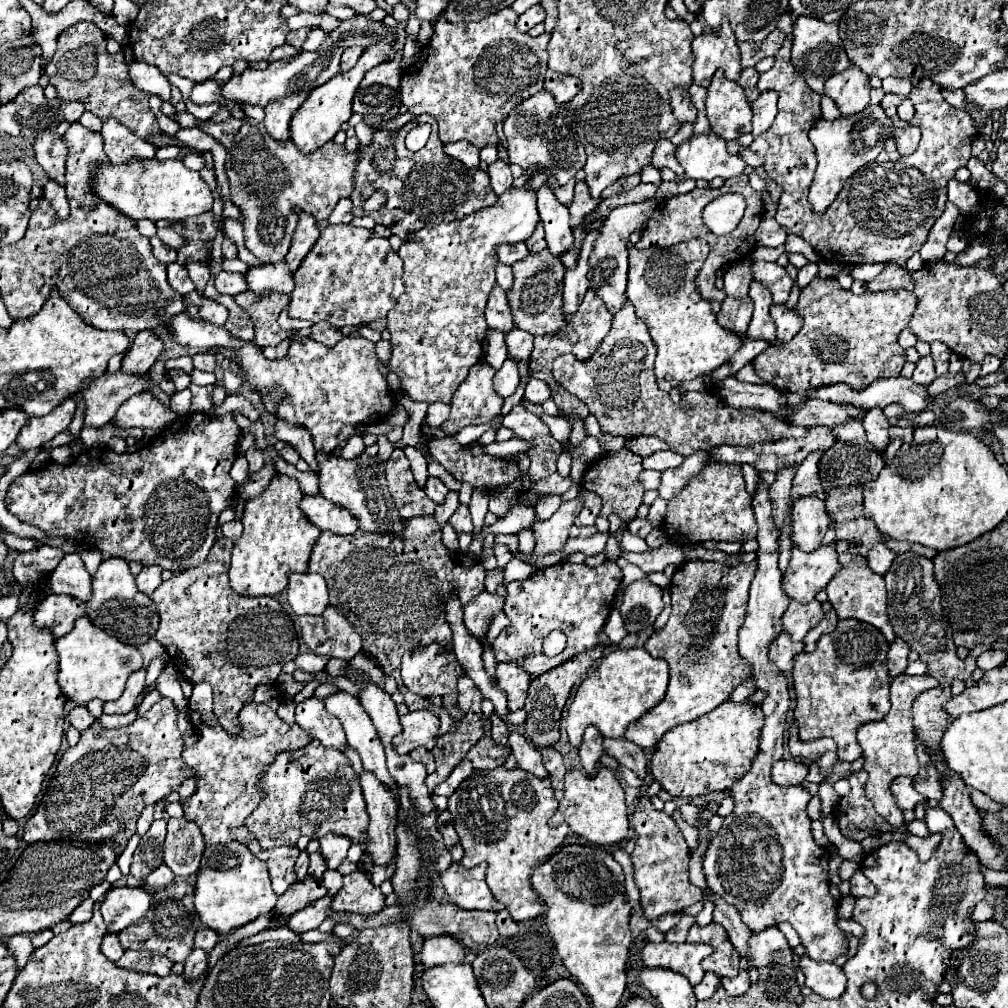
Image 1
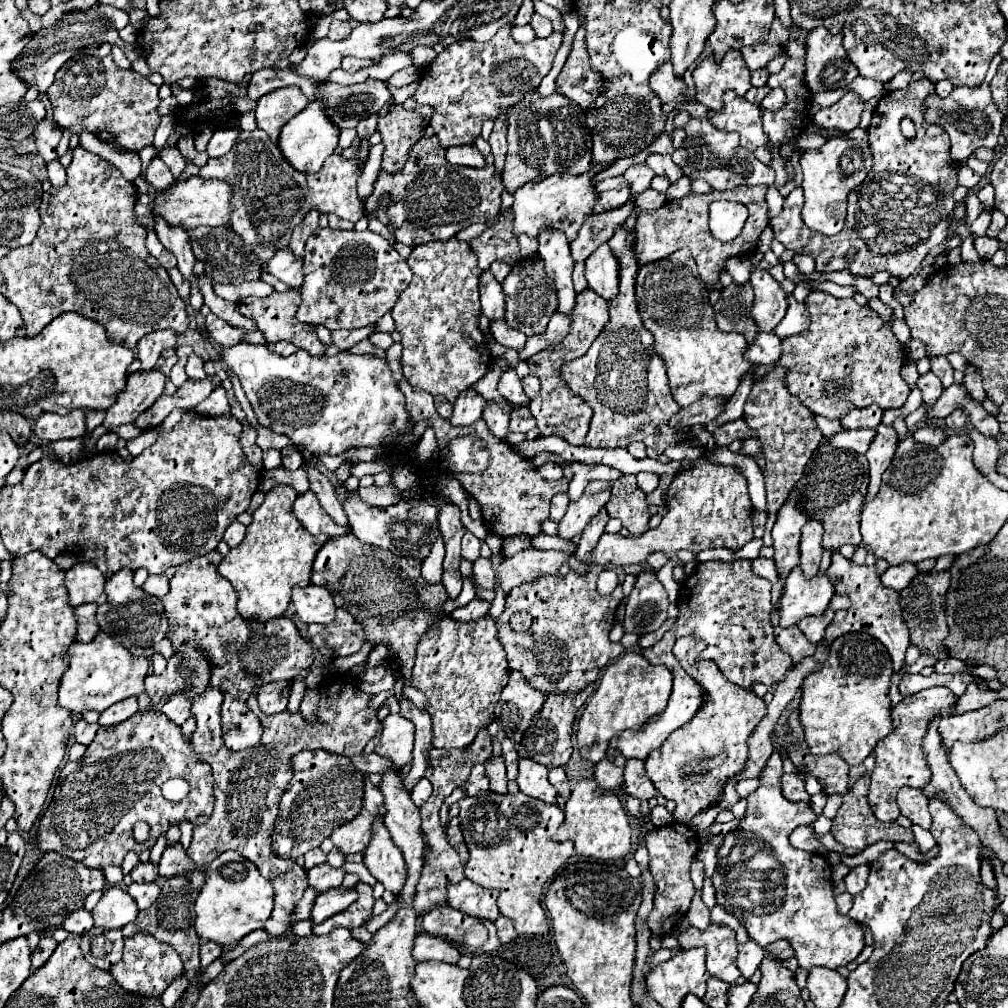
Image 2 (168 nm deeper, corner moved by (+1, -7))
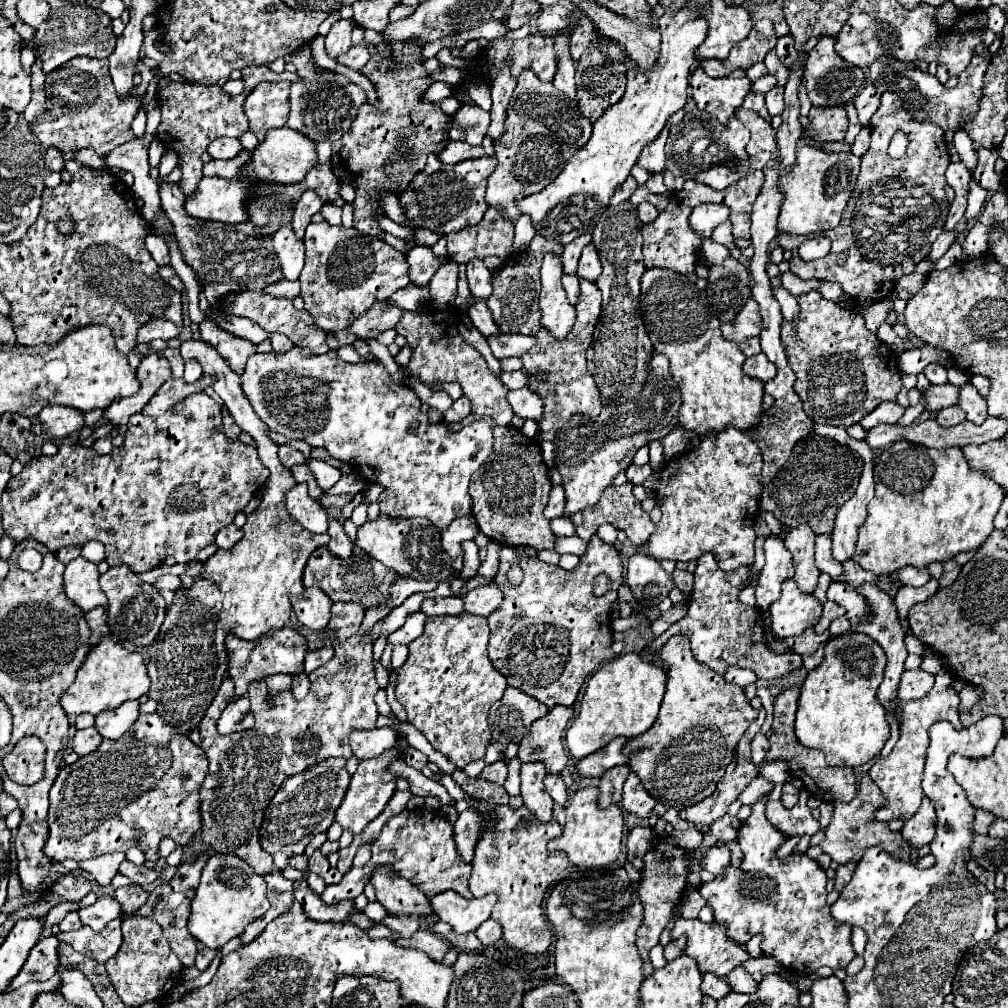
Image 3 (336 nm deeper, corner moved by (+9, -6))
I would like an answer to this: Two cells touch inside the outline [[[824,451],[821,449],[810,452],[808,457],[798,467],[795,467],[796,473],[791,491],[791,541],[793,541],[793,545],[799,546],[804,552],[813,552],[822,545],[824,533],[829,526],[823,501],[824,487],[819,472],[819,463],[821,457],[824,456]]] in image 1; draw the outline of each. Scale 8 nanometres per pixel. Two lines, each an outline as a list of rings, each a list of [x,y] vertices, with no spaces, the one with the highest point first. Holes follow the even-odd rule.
[[[821,449],[810,452],[808,457],[798,467],[795,467],[796,473],[793,478],[791,501],[806,495],[815,495],[824,499],[824,487],[819,472],[819,463],[821,457],[824,456],[824,451]]]
[[[815,495],[797,497],[791,503],[791,541],[804,552],[813,552],[822,545],[829,526],[823,499]]]

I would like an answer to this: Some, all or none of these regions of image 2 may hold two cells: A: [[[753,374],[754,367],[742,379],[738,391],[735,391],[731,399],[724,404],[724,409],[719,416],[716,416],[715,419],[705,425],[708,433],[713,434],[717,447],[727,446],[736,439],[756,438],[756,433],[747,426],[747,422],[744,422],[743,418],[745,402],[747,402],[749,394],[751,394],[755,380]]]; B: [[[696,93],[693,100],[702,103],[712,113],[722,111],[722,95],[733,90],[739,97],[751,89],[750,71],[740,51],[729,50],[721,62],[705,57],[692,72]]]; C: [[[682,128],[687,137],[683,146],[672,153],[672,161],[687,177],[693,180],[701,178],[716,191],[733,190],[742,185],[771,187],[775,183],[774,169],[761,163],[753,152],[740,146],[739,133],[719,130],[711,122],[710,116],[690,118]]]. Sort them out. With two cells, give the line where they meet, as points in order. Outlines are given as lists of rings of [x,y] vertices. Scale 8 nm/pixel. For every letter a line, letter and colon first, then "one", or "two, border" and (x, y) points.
A: two, border (742, 418), (739, 417), (725, 422), (713, 434)
B: one
C: one

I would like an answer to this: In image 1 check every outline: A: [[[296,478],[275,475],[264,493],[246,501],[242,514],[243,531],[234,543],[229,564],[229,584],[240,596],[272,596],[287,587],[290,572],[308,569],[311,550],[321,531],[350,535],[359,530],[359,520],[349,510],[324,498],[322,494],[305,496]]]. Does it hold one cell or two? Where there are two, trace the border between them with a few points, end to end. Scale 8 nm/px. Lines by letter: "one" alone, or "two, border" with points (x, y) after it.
A: two, border (304, 494), (299, 501), (299, 508), (320, 531)

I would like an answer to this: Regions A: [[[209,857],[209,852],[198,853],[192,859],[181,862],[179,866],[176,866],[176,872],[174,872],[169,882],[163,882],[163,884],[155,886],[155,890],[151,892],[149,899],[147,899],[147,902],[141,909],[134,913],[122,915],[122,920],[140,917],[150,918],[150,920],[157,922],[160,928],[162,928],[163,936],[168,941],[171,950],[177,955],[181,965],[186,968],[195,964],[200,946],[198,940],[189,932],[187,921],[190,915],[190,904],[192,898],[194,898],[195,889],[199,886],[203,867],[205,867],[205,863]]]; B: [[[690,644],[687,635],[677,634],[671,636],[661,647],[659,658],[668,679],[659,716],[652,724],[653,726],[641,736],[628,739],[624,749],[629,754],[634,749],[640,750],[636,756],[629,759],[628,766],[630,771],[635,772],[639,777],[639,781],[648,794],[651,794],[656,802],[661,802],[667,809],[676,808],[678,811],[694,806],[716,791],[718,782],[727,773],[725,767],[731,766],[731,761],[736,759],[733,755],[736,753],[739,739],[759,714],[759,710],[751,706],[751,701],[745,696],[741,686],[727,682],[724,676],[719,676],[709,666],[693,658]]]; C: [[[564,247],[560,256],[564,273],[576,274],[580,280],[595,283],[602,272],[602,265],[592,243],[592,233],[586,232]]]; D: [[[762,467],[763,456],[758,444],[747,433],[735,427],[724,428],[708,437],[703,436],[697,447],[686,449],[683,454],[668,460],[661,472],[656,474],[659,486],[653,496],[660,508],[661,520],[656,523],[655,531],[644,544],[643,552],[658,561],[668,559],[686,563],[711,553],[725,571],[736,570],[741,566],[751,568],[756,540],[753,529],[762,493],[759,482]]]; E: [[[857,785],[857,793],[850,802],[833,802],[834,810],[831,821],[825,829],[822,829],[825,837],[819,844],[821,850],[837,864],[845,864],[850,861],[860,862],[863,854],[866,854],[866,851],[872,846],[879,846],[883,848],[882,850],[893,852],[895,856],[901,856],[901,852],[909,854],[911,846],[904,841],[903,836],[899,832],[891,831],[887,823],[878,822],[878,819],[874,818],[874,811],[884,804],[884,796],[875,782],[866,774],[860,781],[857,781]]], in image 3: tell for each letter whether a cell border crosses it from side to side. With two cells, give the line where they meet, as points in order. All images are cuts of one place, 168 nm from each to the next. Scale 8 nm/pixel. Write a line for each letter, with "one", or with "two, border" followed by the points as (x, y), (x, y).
A: one
B: one
C: two, border (591, 243), (581, 251), (577, 260), (576, 273)
D: one
E: one

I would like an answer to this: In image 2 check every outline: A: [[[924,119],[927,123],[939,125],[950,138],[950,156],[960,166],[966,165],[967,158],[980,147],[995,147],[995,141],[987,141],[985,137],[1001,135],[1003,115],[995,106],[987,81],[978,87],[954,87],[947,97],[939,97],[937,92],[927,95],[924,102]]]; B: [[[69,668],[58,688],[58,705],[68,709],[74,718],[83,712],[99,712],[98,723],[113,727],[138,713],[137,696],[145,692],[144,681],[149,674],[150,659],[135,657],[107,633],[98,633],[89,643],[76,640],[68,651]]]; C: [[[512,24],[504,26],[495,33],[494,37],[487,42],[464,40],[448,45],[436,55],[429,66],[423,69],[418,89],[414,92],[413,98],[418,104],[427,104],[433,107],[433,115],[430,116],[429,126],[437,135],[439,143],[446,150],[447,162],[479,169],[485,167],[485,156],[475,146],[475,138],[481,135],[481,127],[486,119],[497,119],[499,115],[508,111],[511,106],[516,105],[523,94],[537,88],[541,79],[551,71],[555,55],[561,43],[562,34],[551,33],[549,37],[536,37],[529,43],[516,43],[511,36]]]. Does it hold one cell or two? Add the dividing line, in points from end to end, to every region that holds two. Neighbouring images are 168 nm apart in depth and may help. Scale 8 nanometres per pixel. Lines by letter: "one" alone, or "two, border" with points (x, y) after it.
A: one
B: two, border (136, 697), (127, 697), (119, 700), (111, 704), (100, 714)
C: two, border (473, 144), (458, 144), (450, 146), (446, 150)

